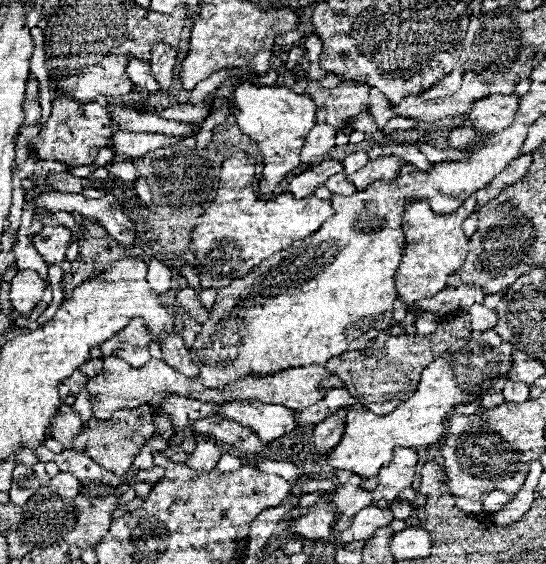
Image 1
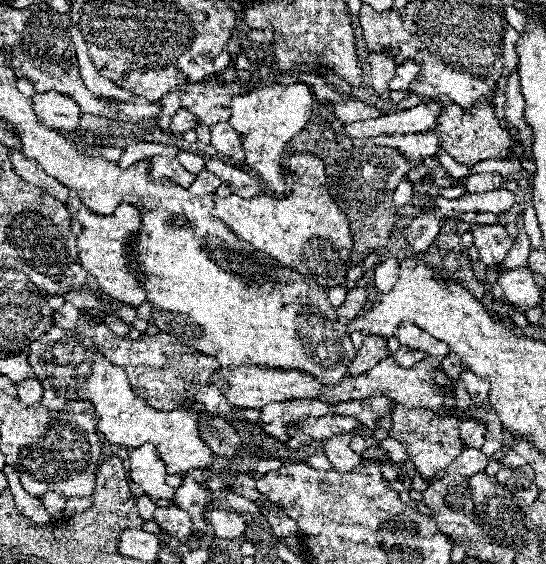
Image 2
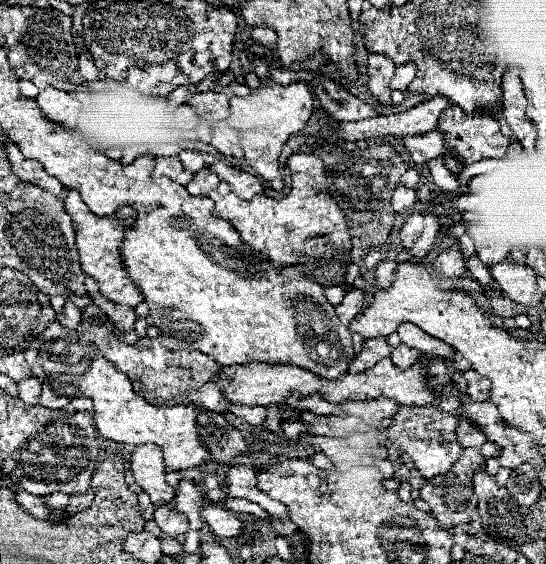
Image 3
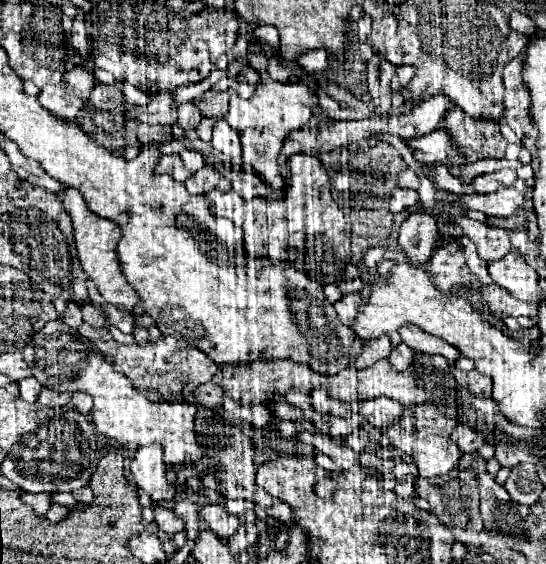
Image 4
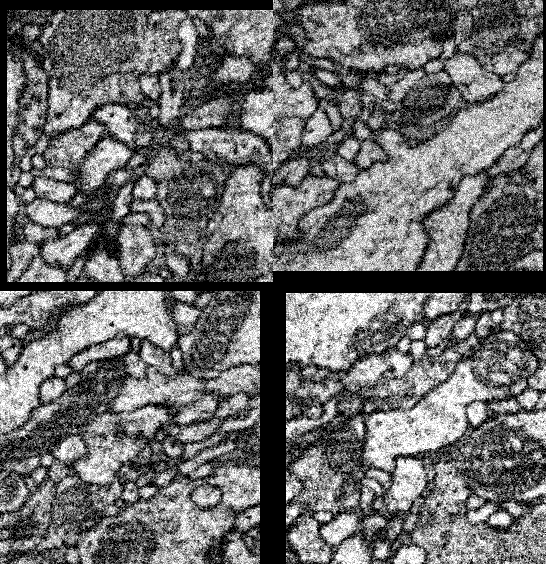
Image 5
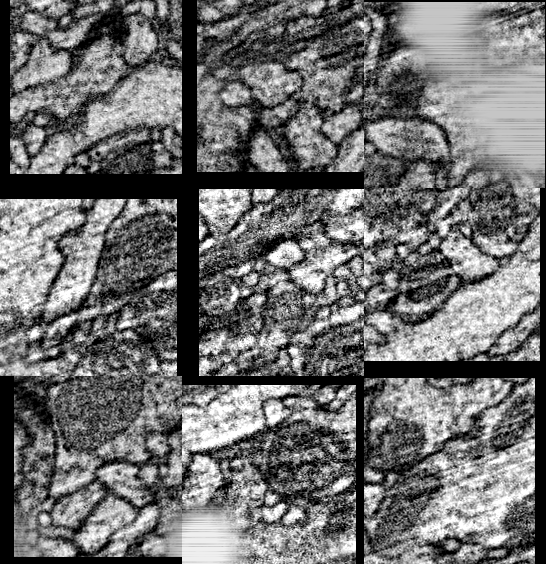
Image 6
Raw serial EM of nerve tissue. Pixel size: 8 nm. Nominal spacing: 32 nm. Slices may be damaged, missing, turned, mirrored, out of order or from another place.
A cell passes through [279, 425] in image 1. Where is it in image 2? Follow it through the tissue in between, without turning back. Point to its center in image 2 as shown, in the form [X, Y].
[275, 420]

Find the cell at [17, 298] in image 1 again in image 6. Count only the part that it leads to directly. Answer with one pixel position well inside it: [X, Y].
[44, 66]

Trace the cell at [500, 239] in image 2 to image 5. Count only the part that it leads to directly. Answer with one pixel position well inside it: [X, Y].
[60, 252]

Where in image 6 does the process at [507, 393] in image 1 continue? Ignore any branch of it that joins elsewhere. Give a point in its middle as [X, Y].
[326, 394]

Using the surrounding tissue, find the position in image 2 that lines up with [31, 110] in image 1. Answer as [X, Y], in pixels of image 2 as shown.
[514, 110]

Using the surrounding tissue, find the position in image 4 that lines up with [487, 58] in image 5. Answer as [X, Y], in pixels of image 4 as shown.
[55, 69]

